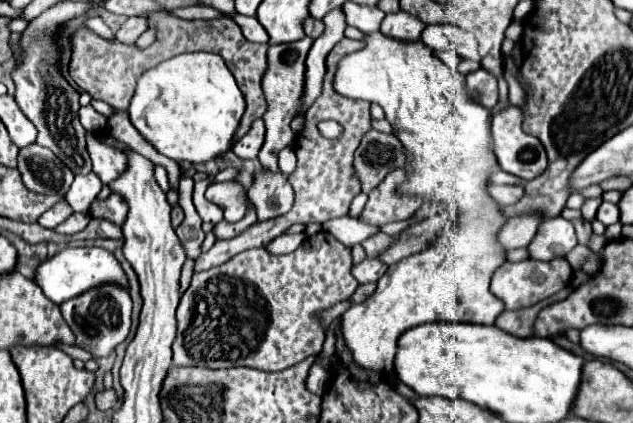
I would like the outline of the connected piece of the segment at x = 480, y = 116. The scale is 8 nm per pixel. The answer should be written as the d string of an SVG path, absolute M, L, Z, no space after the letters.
M366 33L364 47L346 55L334 77L334 91L348 99L364 99L370 103L378 103L388 123L394 127L394 135L400 139L404 149L410 155L412 173L398 187L406 195L420 195L430 201L446 201L446 205L454 205L458 209L458 225L446 225L444 233L430 245L426 251L416 253L412 257L402 259L396 265L390 265L384 277L378 281L378 287L372 297L366 301L352 305L342 315L342 339L350 349L354 361L362 369L390 373L394 365L396 341L410 327L430 323L430 321L460 321L460 323L482 323L494 325L496 317L504 311L504 305L498 297L490 293L490 279L494 271L506 261L504 249L496 243L496 233L506 223L502 217L498 203L488 195L488 177L494 169L498 169L496 157L490 149L490 111L482 105L474 103L464 87L464 75L448 69L432 49L422 45L420 41L398 41L386 37L384 33Z

